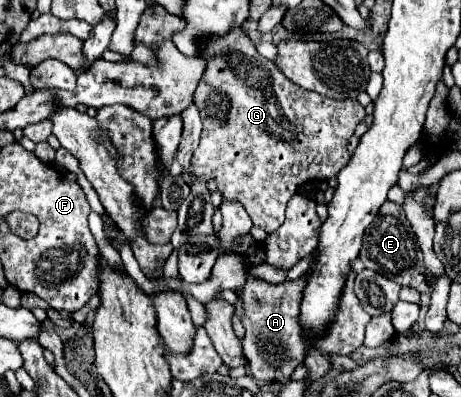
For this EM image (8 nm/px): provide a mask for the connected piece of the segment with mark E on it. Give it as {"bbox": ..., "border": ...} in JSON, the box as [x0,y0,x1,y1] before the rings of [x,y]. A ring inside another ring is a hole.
{"bbox":[361,202,435,294],"border":[[[385,202],[377,214],[377,218],[367,226],[365,238],[363,238],[363,248],[361,248],[361,262],[365,268],[379,270],[385,274],[389,280],[397,282],[399,286],[413,286],[421,294],[427,292],[431,294],[435,278],[425,270],[423,258],[421,258],[421,248],[417,246],[417,238],[413,234],[413,228],[409,226],[409,220],[405,218],[405,212],[401,204],[395,202]]]}

